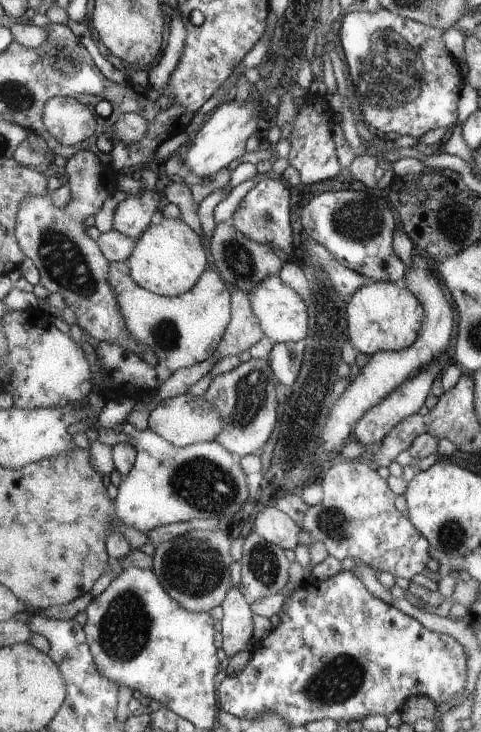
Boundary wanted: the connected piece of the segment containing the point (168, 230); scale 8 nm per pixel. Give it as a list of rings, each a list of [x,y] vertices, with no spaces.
[[[166,218],[160,224],[151,224],[136,241],[136,246],[128,257],[131,277],[141,287],[156,295],[172,298],[190,290],[206,272],[206,254],[202,250],[200,236],[180,218]]]

